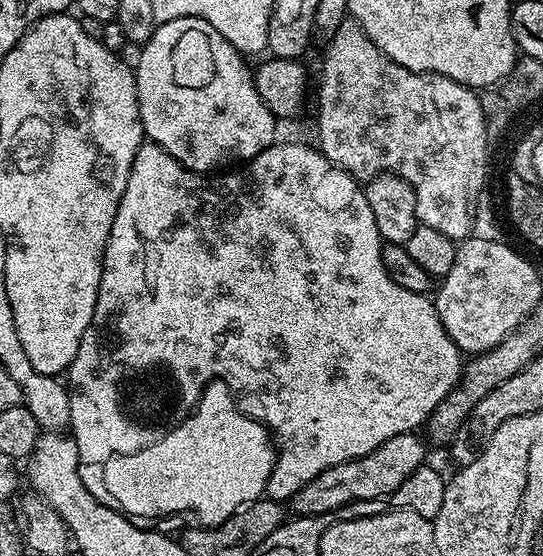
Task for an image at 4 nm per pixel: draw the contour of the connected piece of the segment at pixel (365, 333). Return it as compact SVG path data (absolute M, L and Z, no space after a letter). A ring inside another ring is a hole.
M146 139L141 142L139 151L135 151L135 159L131 163L131 171L127 175L127 191L123 191L119 211L115 211L115 223L111 223L111 235L107 239L107 247L105 248L95 311L93 312L91 323L79 343L79 351L75 351L75 359L69 364L67 381L77 381L77 385L81 385L81 393L89 393L89 381L93 381L93 377L89 377L89 373L105 373L105 369L89 369L89 365L93 365L93 361L105 361L105 365L109 365L109 393L113 393L113 381L117 381L117 373L141 373L141 369L157 369L157 365L165 365L165 369L173 369L173 373L177 373L177 377L189 377L189 373L185 373L185 361L189 361L189 369L193 369L193 361L197 361L197 373L201 373L201 377L207 377L210 381L220 379L229 382L229 390L232 391L234 397L239 399L241 408L246 410L250 417L254 417L255 420L261 422L266 429L271 431L271 436L278 452L277 460L281 463L281 473L277 473L277 481L281 481L281 477L285 477L285 493L288 493L292 498L299 492L297 485L303 488L307 483L311 483L311 479L315 479L315 475L323 475L323 471L327 471L327 467L335 467L339 463L359 459L363 455L375 451L375 447L379 447L387 439L395 439L395 435L420 430L420 425L422 428L428 422L429 416L435 411L435 407L439 407L439 403L443 403L443 399L447 399L450 391L456 389L462 380L463 354L451 339L451 335L447 335L447 331L437 314L436 304L426 294L407 291L407 287L395 283L391 279L391 275L387 275L381 258L382 244L379 231L375 227L375 215L371 215L371 207L367 203L364 188L350 173L343 171L338 165L328 161L321 154L320 148L313 146L312 149L309 145L296 145L293 141L287 142L286 145L274 143L268 145L259 155L255 155L250 161L244 162L244 164L234 168L232 171L221 171L216 175L206 175L183 167L183 163L179 163L174 157L167 155L167 151L163 151L163 147L159 147L155 142ZM171 347L188 347L188 352L197 353L197 357L185 357L185 353L170 351Z

